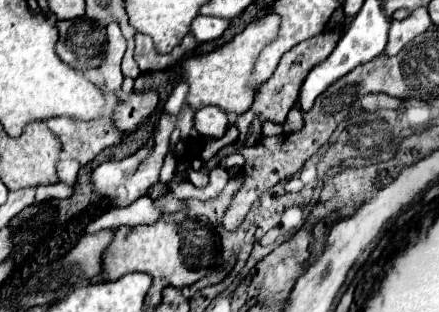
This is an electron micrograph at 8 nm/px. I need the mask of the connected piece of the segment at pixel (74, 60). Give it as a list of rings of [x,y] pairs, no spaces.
[[[85,17],[73,21],[57,21],[59,41],[57,41],[57,55],[61,61],[73,67],[95,67],[97,57],[105,45],[105,29],[89,21]]]

